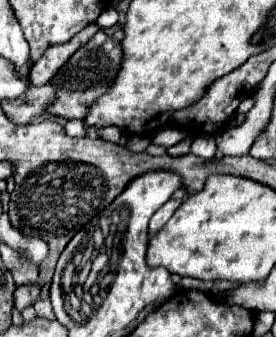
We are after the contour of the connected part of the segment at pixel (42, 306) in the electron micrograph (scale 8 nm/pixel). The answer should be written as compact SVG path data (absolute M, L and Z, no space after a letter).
M38 299L38 301L34 303L34 309L36 309L36 315L38 315L38 317L54 319L54 311L52 311L52 305L50 305L50 299Z

